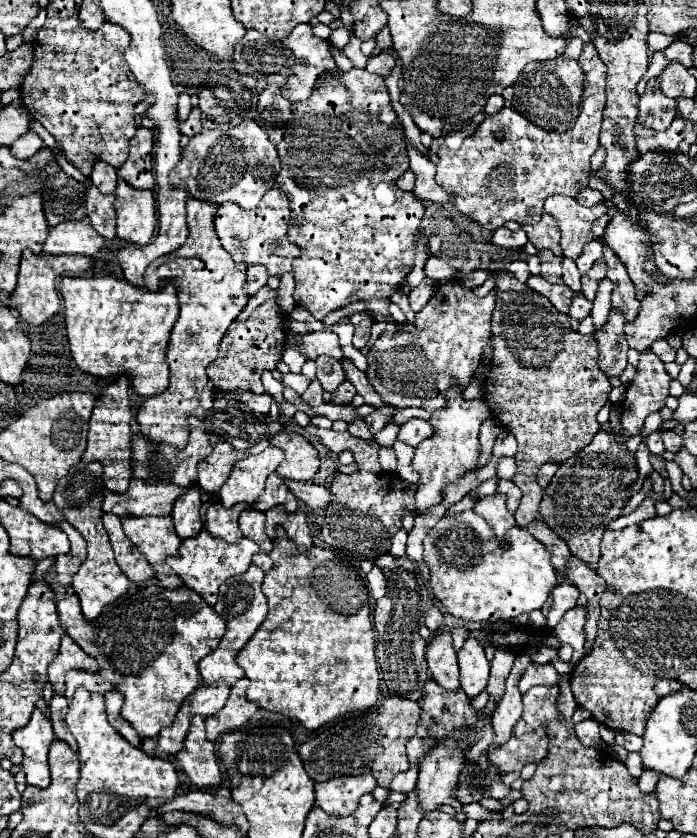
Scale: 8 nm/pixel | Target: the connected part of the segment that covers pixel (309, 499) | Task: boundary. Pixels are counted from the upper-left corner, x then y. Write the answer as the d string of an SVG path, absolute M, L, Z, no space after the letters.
M288 478L284 482L286 482L288 490L298 500L302 500L304 504L308 504L314 510L326 508L332 502L332 492L328 492L328 488L324 488L324 486L316 486L316 484L310 484L310 482L292 482Z

